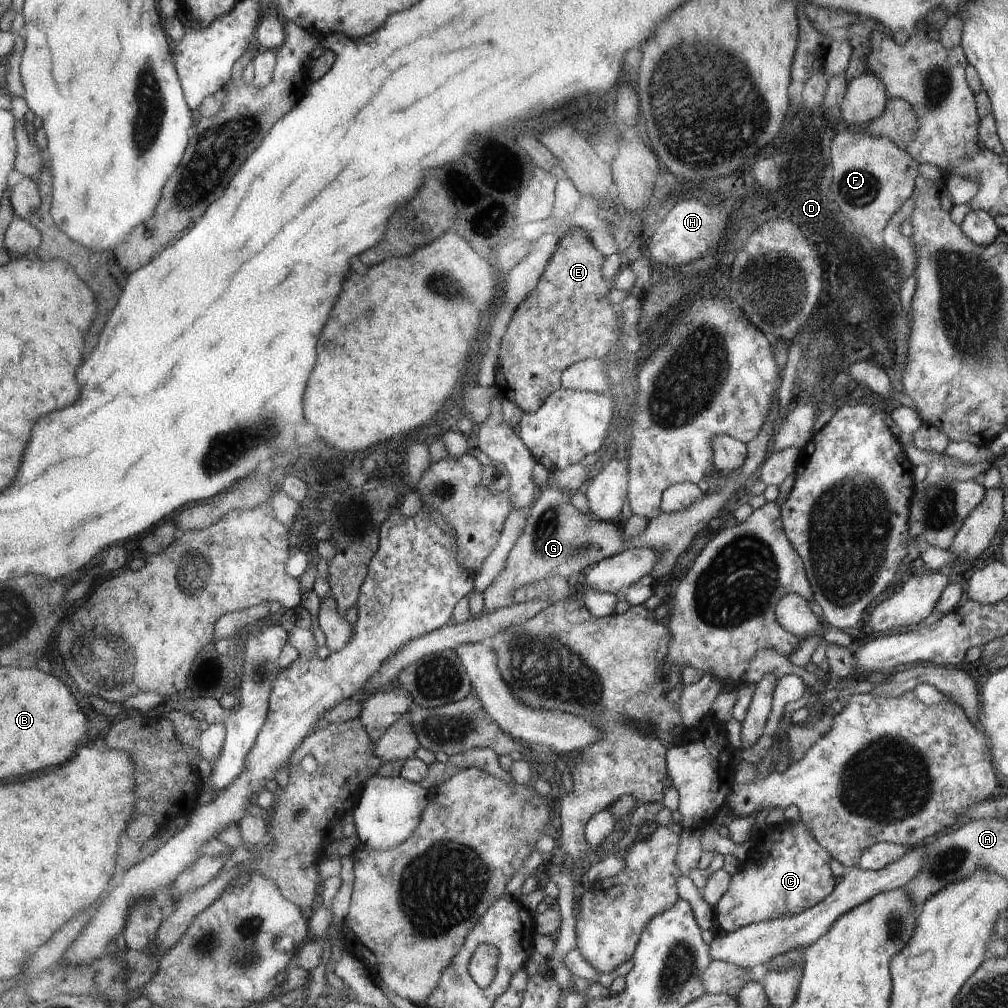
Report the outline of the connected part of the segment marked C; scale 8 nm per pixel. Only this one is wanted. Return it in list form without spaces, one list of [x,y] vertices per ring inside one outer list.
[[[772,820],[768,827],[759,830],[757,834],[752,833],[747,838],[753,844],[753,852],[757,854],[753,862],[747,866],[745,862],[738,865],[738,871],[731,875],[729,886],[715,904],[713,911],[717,922],[717,929],[723,933],[730,933],[741,929],[744,926],[759,923],[761,921],[778,919],[785,914],[797,915],[817,903],[820,903],[826,896],[831,894],[837,879],[829,870],[828,862],[832,858],[827,854],[809,834],[809,830],[803,828],[800,820],[778,821]]]

